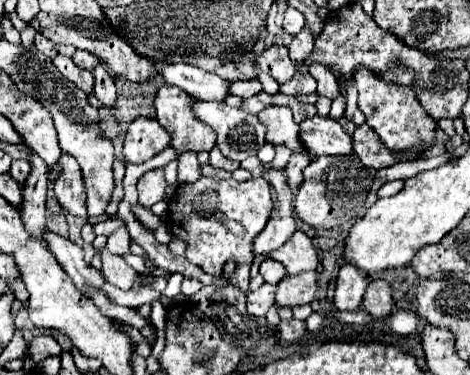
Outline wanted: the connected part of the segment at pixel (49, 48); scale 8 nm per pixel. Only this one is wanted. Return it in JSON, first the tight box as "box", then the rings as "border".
{"box":[34,33,76,57],"border":[[[36,33],[36,41],[34,41],[34,45],[46,55],[46,57],[56,57],[56,55],[66,55],[66,57],[72,57],[74,55],[74,51],[76,51],[76,47],[74,45],[58,45],[58,43],[52,43],[50,39],[46,39],[46,37],[42,37],[40,33]]]}

